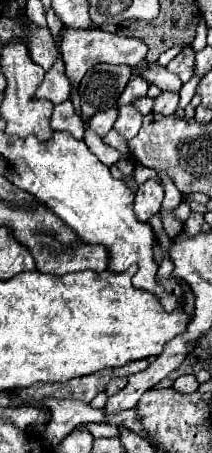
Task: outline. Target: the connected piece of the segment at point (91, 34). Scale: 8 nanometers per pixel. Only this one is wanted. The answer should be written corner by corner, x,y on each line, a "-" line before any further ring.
63,26
59,48
61,48
61,58
65,62
65,74
67,74
73,90
79,88
79,82
85,76
85,72
91,66
99,64
99,62
135,66
147,54
147,46
143,42
139,42
137,38
127,38
127,36
111,34
111,32
105,32
105,30
99,30
99,28
93,28
93,30
71,30
69,26

